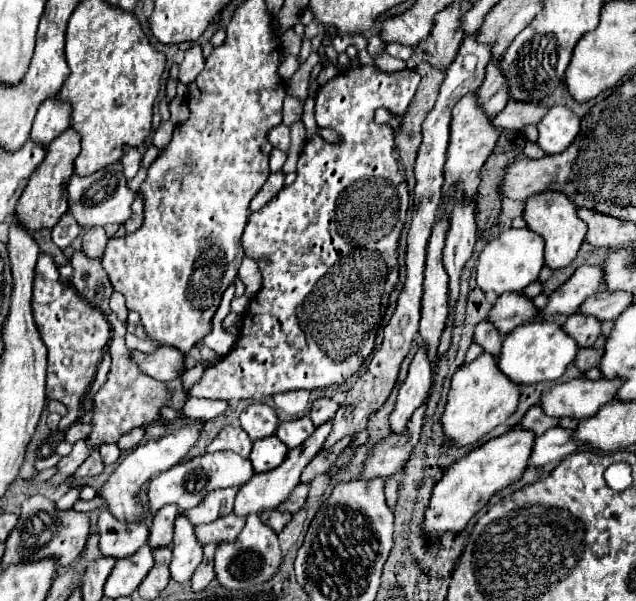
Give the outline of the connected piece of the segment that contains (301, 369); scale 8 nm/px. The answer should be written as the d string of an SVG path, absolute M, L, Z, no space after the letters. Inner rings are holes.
M356 66L320 86L314 108L316 124L320 130L338 130L344 140L342 144L330 144L322 140L320 134L306 140L298 158L294 184L284 186L266 206L250 214L242 234L242 246L244 254L252 258L262 272L262 288L250 298L250 306L242 314L234 348L190 386L188 396L210 400L260 400L286 390L340 386L370 358L376 330L388 308L388 296L398 282L396 248L408 210L406 178L394 158L394 128L378 126L374 112L386 108L394 116L404 116L418 84L420 76L416 70L404 68L388 74L378 66ZM308 298L312 302L318 298L314 310L306 308Z

